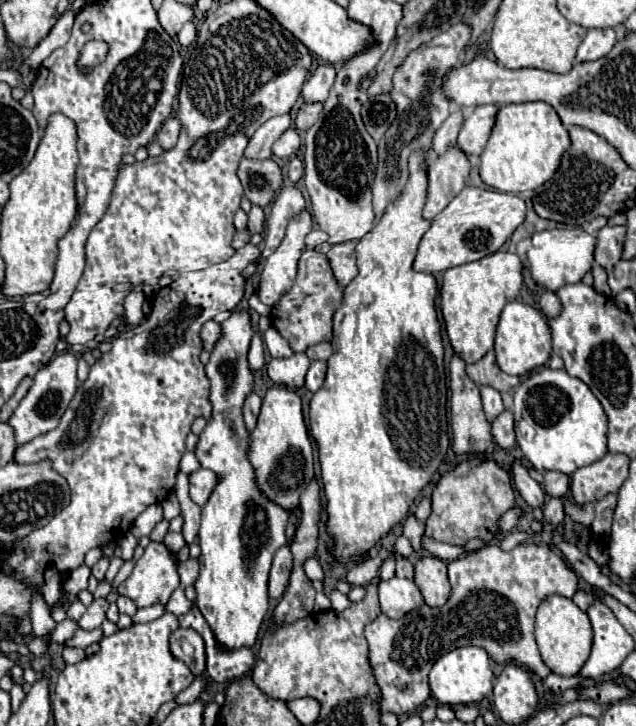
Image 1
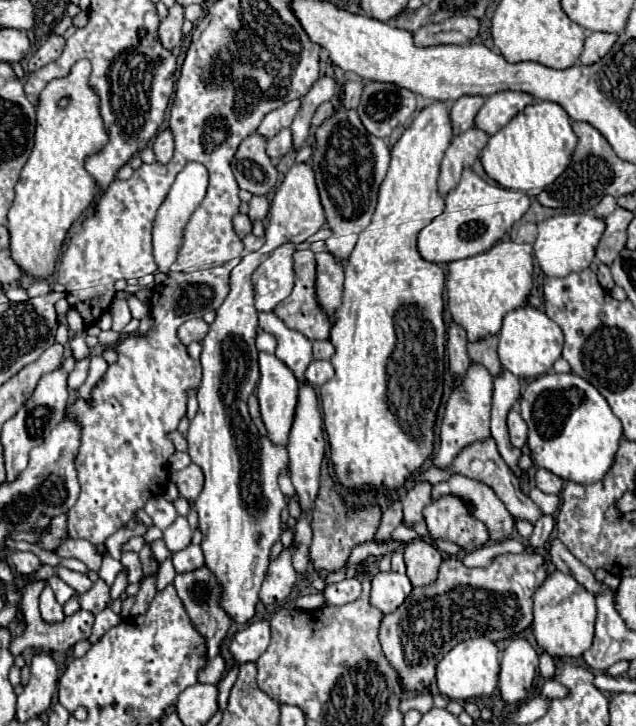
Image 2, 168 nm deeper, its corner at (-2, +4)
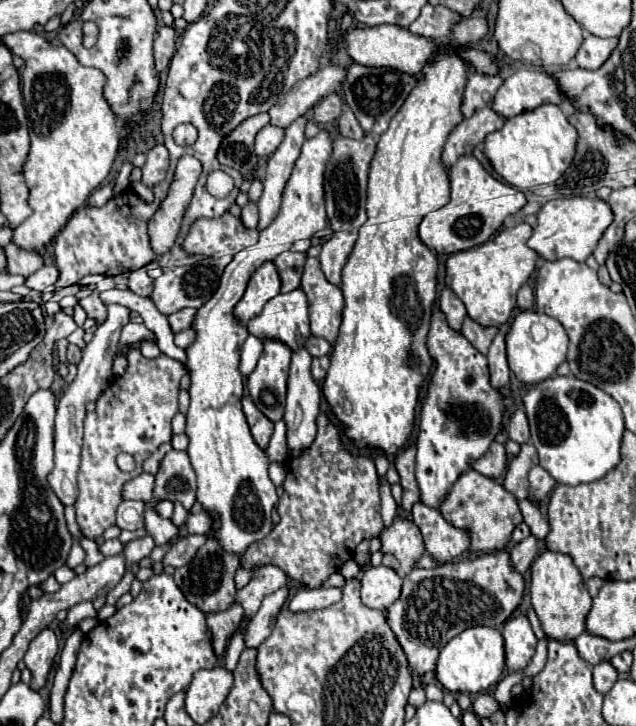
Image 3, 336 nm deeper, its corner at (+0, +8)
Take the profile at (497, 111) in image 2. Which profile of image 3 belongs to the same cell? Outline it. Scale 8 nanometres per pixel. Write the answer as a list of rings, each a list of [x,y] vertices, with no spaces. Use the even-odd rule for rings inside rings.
[[[517,70],[503,80],[497,90],[491,108],[503,116],[511,118],[527,110],[535,110],[541,104],[563,104],[563,96],[557,88],[557,82],[543,70]]]

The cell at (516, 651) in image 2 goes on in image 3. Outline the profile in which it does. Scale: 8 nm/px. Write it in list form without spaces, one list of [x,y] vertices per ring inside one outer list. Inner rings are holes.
[[[515,616],[503,626],[505,640],[505,666],[509,674],[525,670],[531,662],[537,646],[537,638],[531,630],[531,624],[525,616]]]

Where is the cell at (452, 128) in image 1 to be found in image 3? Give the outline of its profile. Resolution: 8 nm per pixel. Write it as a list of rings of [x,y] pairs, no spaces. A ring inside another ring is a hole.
[[[471,72],[467,76],[467,86],[465,86],[463,104],[461,104],[463,118],[471,118],[477,110],[489,106],[501,82],[503,82],[501,76],[481,76],[477,72]]]

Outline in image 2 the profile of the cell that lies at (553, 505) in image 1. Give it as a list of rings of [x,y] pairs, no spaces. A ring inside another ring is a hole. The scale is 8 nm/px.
[[[541,516],[537,520],[537,524],[535,524],[533,534],[527,540],[527,550],[537,550],[537,552],[543,550],[547,540],[549,540],[549,536],[551,536],[551,532],[553,532],[553,526],[555,526],[553,516]]]

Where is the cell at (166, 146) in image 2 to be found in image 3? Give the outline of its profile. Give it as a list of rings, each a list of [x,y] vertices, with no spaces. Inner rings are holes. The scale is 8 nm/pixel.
[[[157,144],[147,152],[147,162],[143,166],[143,184],[149,188],[157,182],[161,182],[169,168],[169,152],[163,144]]]

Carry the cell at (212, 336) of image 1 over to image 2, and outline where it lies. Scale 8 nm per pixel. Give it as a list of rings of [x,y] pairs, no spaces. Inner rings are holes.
[[[201,318],[187,320],[187,322],[183,322],[183,324],[179,326],[177,336],[179,336],[179,340],[187,346],[187,344],[191,344],[191,342],[201,342],[203,336],[207,334],[207,328],[209,328],[209,326],[207,326]]]

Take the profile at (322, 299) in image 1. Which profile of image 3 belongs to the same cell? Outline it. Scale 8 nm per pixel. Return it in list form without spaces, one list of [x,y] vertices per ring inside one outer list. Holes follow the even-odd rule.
[[[287,250],[275,258],[275,266],[281,274],[281,292],[283,294],[301,288],[305,260],[307,260],[307,252],[291,252],[291,250]]]

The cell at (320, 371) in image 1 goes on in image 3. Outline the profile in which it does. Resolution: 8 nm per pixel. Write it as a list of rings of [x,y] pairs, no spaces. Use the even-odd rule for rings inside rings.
[[[321,356],[321,358],[313,358],[313,368],[311,374],[315,380],[323,380],[325,374],[329,370],[329,356]]]

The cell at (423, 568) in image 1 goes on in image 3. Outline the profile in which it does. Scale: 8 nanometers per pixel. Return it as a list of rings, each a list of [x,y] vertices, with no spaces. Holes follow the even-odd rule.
[[[399,516],[391,524],[391,528],[381,532],[381,552],[393,554],[401,564],[399,574],[405,576],[415,568],[419,558],[425,554],[423,536],[413,522]]]

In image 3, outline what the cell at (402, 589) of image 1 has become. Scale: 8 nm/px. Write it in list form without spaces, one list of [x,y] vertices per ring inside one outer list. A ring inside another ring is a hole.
[[[377,566],[377,568],[367,568],[363,578],[361,578],[361,600],[369,608],[377,610],[387,610],[401,592],[403,580],[393,568],[387,566]]]

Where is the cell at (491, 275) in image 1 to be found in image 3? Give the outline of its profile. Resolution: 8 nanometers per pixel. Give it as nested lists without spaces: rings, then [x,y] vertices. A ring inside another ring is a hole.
[[[529,224],[501,230],[495,238],[481,246],[451,254],[447,260],[447,288],[465,304],[467,316],[481,326],[503,326],[511,320],[517,306],[517,290],[529,280],[535,270],[537,252],[527,246],[531,238]]]

